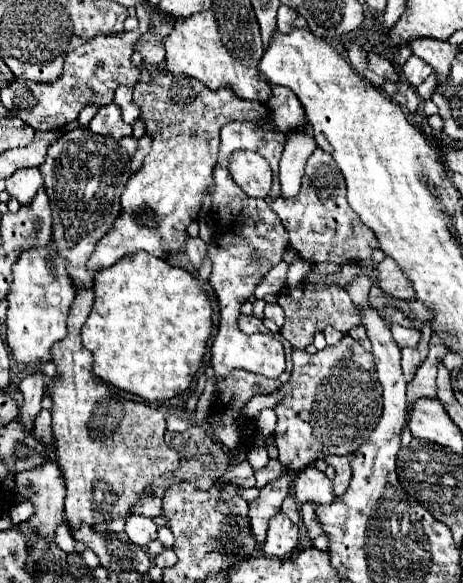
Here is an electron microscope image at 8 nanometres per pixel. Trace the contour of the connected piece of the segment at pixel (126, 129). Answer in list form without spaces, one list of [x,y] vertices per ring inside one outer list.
[[[113,104],[99,108],[99,112],[95,114],[95,118],[89,124],[89,130],[95,132],[95,134],[111,136],[115,140],[119,140],[123,136],[131,136],[131,126],[127,126],[121,120],[121,114],[119,114],[117,106],[113,106]]]

